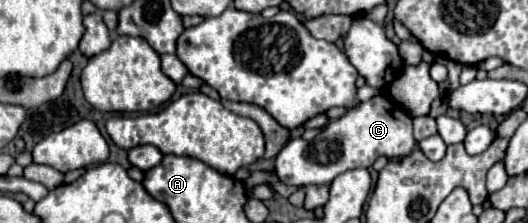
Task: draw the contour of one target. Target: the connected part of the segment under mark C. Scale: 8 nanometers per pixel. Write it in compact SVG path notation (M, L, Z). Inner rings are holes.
M378 93L364 103L352 105L340 119L330 121L310 143L304 139L290 139L276 155L274 171L286 185L330 185L340 173L356 167L370 167L382 155L388 157L388 161L402 161L416 145L412 117L388 95Z

